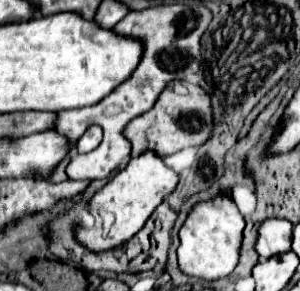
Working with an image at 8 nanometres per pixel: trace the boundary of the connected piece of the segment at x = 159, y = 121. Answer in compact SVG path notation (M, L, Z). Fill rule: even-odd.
M172 80L172 84L168 84L168 88L164 88L164 92L158 96L150 112L144 112L144 116L136 116L136 120L128 122L128 128L124 128L124 136L132 144L130 152L132 158L148 150L154 150L158 156L168 156L182 148L204 144L210 136L210 130L212 130L212 106L208 94L196 84Z

